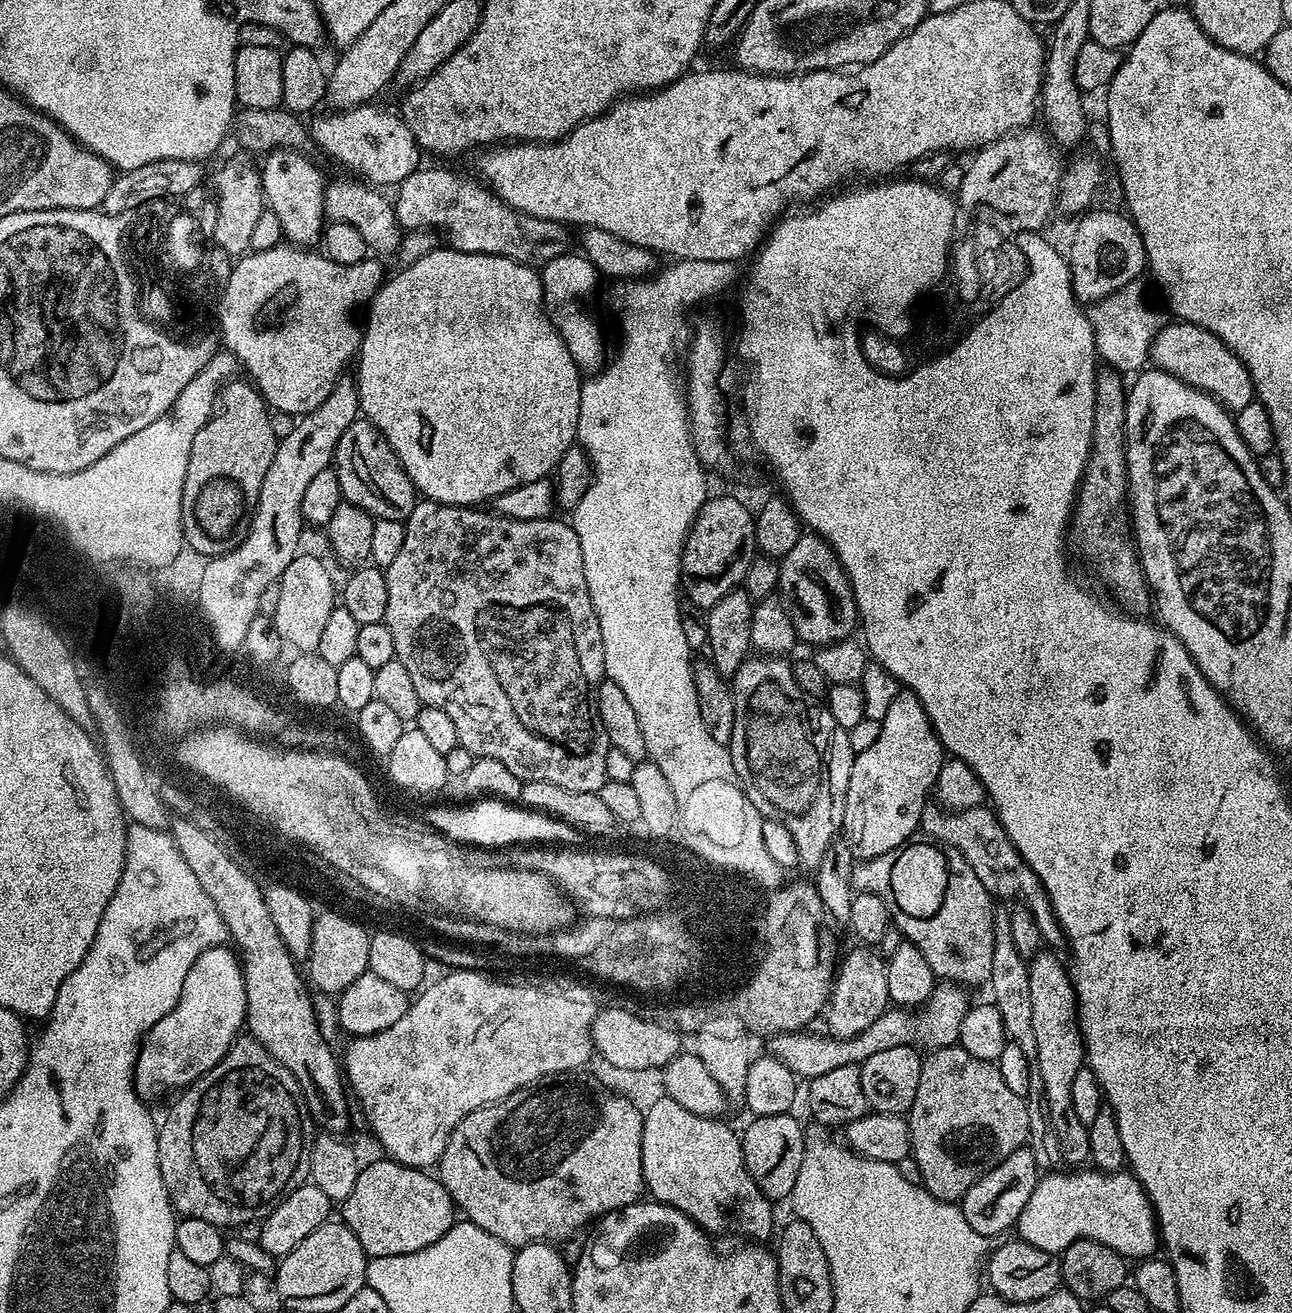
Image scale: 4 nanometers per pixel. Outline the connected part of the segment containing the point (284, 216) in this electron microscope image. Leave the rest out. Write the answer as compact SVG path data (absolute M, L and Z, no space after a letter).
M278 148L275 152L267 153L263 157L262 171L260 177L264 183L264 198L267 207L276 215L280 228L284 231L283 239L293 246L316 246L321 243L322 233L326 223L324 214L324 189L326 179L308 161L309 157L302 152L293 152L291 148Z

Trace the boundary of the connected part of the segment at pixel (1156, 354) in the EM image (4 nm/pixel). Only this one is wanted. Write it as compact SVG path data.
M1168 322L1153 338L1150 360L1155 367L1174 374L1182 382L1215 398L1231 413L1242 410L1254 398L1252 379L1244 363L1210 330L1183 322Z

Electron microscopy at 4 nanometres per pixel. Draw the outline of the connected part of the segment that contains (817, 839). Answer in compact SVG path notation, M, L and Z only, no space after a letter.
M753 655L731 677L730 687L734 694L734 734L726 747L748 803L761 817L782 822L798 845L801 865L816 870L844 826L846 790L854 759L848 729L838 726L828 707L798 686L792 664L780 656Z

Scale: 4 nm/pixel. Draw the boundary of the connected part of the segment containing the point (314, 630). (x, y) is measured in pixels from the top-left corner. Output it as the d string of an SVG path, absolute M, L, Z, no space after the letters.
M297 554L280 575L278 610L271 617L281 641L300 654L315 653L318 641L322 639L322 629L330 618L330 610L338 607L338 588L332 585L328 568L316 556Z

